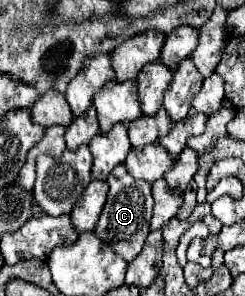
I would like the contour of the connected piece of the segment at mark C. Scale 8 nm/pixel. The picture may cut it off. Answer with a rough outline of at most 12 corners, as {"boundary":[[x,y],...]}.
{"boundary":[[124,165],[94,233],[126,263],[150,233],[152,191]]}

